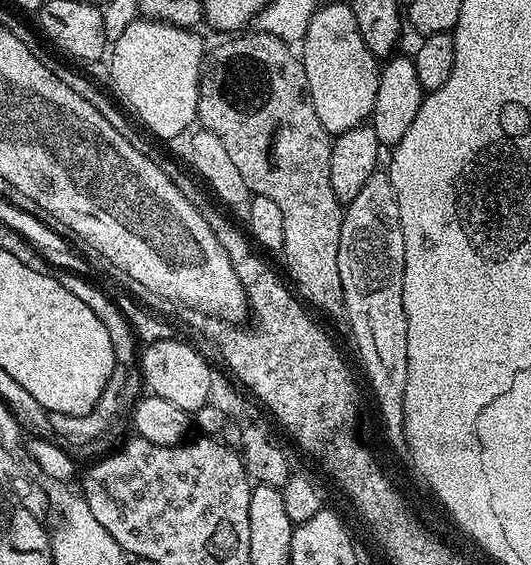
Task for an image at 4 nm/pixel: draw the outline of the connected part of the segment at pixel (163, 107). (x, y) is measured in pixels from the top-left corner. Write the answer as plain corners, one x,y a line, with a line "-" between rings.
139,17
128,25
128,29
124,29
124,33
120,33
118,39
113,40
108,51
113,94
131,112
134,110
138,114
137,122
159,140
185,136
198,118
198,90
202,84
204,51
202,55
201,37
194,34
198,33
188,27

